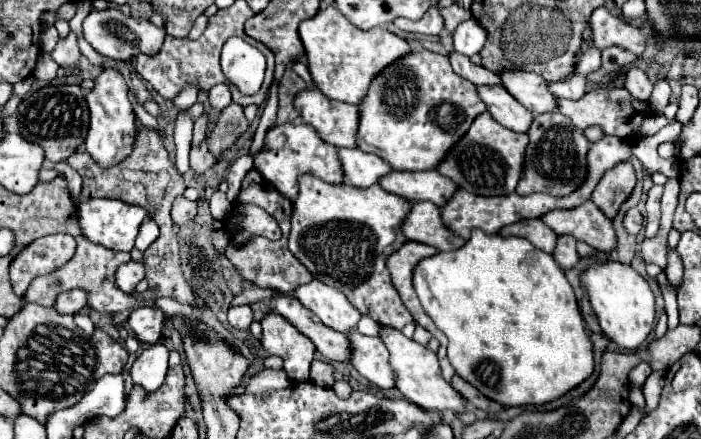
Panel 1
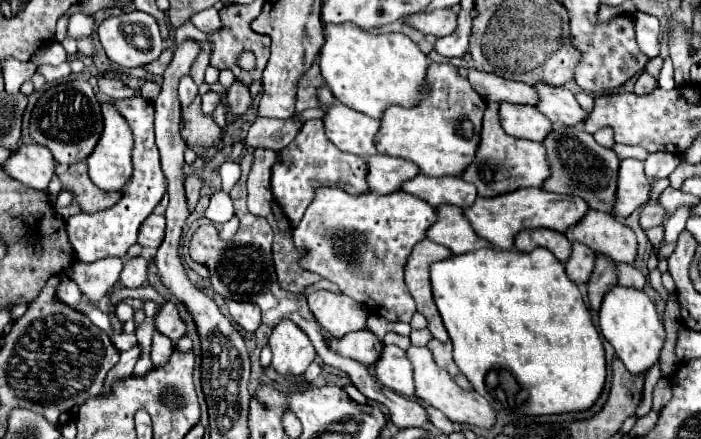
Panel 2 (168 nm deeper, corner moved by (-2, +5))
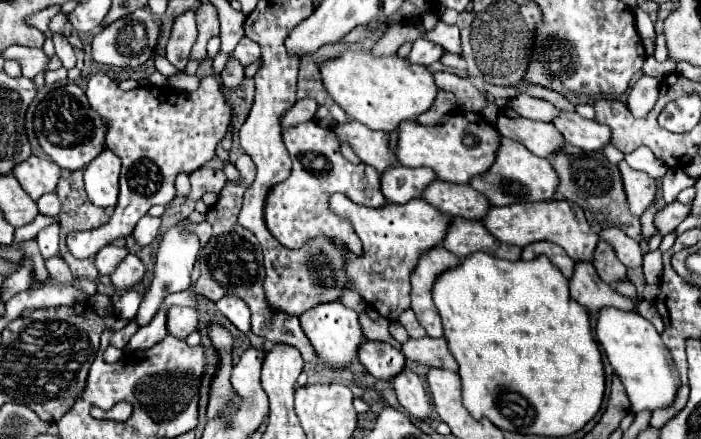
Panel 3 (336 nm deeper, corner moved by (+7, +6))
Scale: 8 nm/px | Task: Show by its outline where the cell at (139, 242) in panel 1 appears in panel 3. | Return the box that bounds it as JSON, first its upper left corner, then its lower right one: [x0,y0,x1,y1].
[133,214,161,246]

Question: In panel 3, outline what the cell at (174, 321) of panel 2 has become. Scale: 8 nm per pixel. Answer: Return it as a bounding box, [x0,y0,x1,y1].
[167,306,199,338]

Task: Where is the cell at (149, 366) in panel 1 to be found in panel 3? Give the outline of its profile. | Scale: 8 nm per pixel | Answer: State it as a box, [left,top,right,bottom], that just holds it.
[135,212,205,326]

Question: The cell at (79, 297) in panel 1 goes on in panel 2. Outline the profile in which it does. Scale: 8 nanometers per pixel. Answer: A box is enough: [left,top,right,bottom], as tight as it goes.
[68,257,124,303]

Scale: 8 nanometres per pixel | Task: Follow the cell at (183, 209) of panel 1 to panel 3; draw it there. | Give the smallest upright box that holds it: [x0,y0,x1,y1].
[189,168,225,200]

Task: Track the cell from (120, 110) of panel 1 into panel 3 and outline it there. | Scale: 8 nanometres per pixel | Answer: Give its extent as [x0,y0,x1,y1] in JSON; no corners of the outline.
[83,150,121,208]

